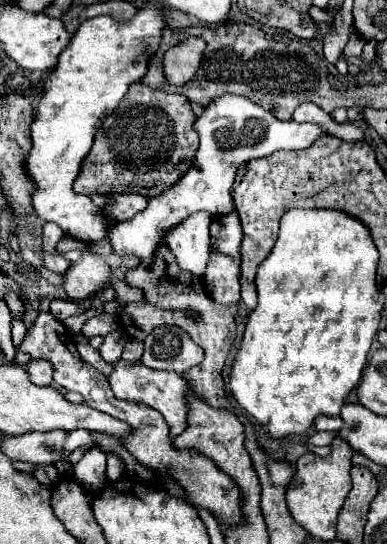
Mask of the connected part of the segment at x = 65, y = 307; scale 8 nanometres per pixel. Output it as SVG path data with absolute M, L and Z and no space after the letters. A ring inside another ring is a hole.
M54 300L50 302L50 312L54 314L56 320L66 320L68 316L76 316L82 312L80 304L74 304L70 300Z

